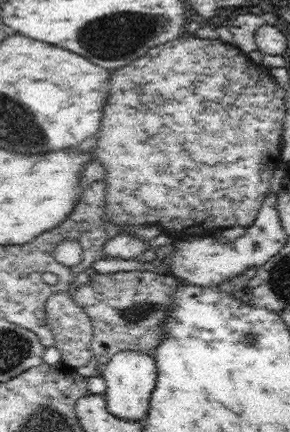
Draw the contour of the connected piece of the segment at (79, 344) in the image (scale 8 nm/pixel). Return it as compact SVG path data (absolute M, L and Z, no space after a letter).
M67 291L52 294L46 302L46 322L55 337L61 361L78 369L92 358L92 322Z

